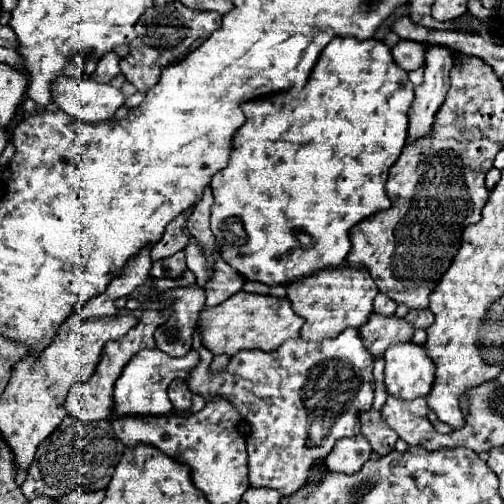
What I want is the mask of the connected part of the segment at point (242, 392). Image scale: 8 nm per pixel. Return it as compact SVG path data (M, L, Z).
M199 328L193 334L193 348L201 354L201 366L197 366L193 374L189 374L185 384L191 392L199 392L205 398L231 398L241 416L249 422L249 482L255 488L275 488L283 496L297 492L305 484L305 478L309 478L309 466L313 466L317 458L327 458L339 438L359 434L359 416L373 404L373 356L369 354L369 350L365 350L363 338L355 328L349 328L335 338L327 338L321 342L307 342L301 338L287 340L273 352L245 350L233 356L229 368L215 376L209 374L209 362L213 356L209 354L209 350L205 350Z

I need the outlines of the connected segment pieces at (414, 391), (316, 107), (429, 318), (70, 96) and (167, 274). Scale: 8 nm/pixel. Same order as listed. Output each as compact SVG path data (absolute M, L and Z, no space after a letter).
M399 342L385 350L385 386L395 398L427 396L435 382L435 364L425 344Z
M337 36L337 38L333 38L333 42L329 42L329 46L325 46L325 50L321 52L321 58L315 64L315 70L309 76L309 82L297 94L275 92L275 94L267 94L267 96L261 96L261 98L255 98L255 100L249 100L242 104L243 112L247 112L247 122L235 132L229 164L225 168L221 168L211 180L211 188L213 188L213 196L215 196L215 206L211 212L211 230L221 244L223 260L227 260L247 280L265 282L269 286L271 284L289 284L301 276L315 274L317 270L341 266L351 250L349 230L357 222L365 220L367 216L371 216L379 210L387 210L391 206L391 202L385 194L385 182L387 182L389 168L395 164L395 160L399 158L399 154L407 142L407 126L409 126L407 112L413 102L413 90L415 90L415 86L411 84L407 72L395 64L395 60L391 56L391 48L383 40L375 40L375 38L357 40L357 38Z
M423 308L423 310L409 310L409 314L405 316L409 322L413 322L415 328L429 328L435 320L435 316L431 314L429 308Z
M59 76L53 80L51 100L63 112L89 124L99 124L113 118L125 102L121 90L109 84L71 76Z
M177 252L169 258L153 262L153 266L151 266L151 276L153 278L181 278L185 272L187 272L185 252Z

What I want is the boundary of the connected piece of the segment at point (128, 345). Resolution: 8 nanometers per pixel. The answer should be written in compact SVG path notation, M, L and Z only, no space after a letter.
M157 298L151 300L149 304L143 306L143 314L139 318L139 324L133 326L133 330L129 330L129 334L125 334L123 338L119 340L113 340L109 342L109 346L105 346L105 354L103 354L103 360L97 364L97 370L95 374L83 382L83 384L75 384L71 386L71 392L67 396L67 402L65 402L65 408L67 412L71 412L75 418L79 420L85 420L85 422L97 422L97 420L105 420L113 414L113 384L115 380L119 378L121 370L125 368L125 364L143 348L155 348L155 338L153 338L153 332L155 332L155 326L163 324L165 318L161 316L161 304L157 304Z

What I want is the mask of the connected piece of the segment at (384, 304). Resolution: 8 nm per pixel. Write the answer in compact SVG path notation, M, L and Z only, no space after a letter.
M379 292L379 294L377 294L377 298L375 298L375 302L373 302L373 308L375 308L375 312L377 312L377 314L391 316L391 314L395 314L397 302L395 302L395 300L391 300L387 294Z

